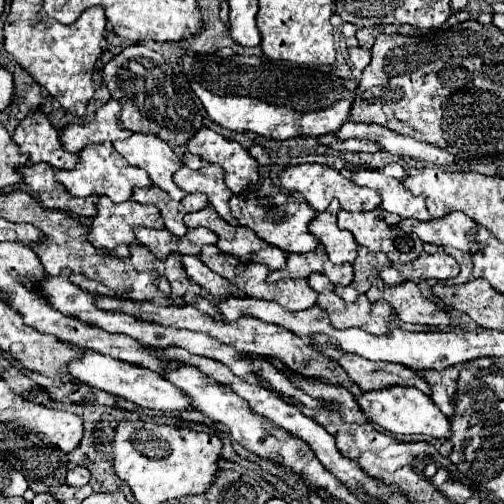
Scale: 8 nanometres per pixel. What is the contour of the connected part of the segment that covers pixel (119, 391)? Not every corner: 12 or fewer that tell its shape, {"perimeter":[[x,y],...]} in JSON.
{"perimeter":[[81,349],[75,381],[139,407],[181,411],[189,399],[147,367]]}

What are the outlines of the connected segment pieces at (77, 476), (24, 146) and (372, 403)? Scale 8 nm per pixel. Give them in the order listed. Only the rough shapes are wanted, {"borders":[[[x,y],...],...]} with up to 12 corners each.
{"borders":[[[85,467],[67,471],[65,483],[85,485],[91,475]],[[31,111],[11,139],[31,163],[73,169],[77,155],[61,147],[41,111]],[[417,387],[367,391],[357,403],[393,435],[451,437],[449,419]]]}

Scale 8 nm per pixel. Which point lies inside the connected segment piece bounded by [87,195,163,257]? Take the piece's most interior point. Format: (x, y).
(111, 229)

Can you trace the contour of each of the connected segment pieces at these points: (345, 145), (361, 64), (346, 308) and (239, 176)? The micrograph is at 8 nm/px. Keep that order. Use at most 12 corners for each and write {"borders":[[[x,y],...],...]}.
{"borders":[[[347,139],[333,143],[337,151],[379,151],[369,139]],[[351,47],[349,59],[359,71],[371,61],[369,51]],[[309,275],[335,329],[383,335],[395,311],[359,295],[345,303],[325,275]],[[201,127],[189,153],[225,171],[233,193],[257,183],[257,161],[237,141]]]}

